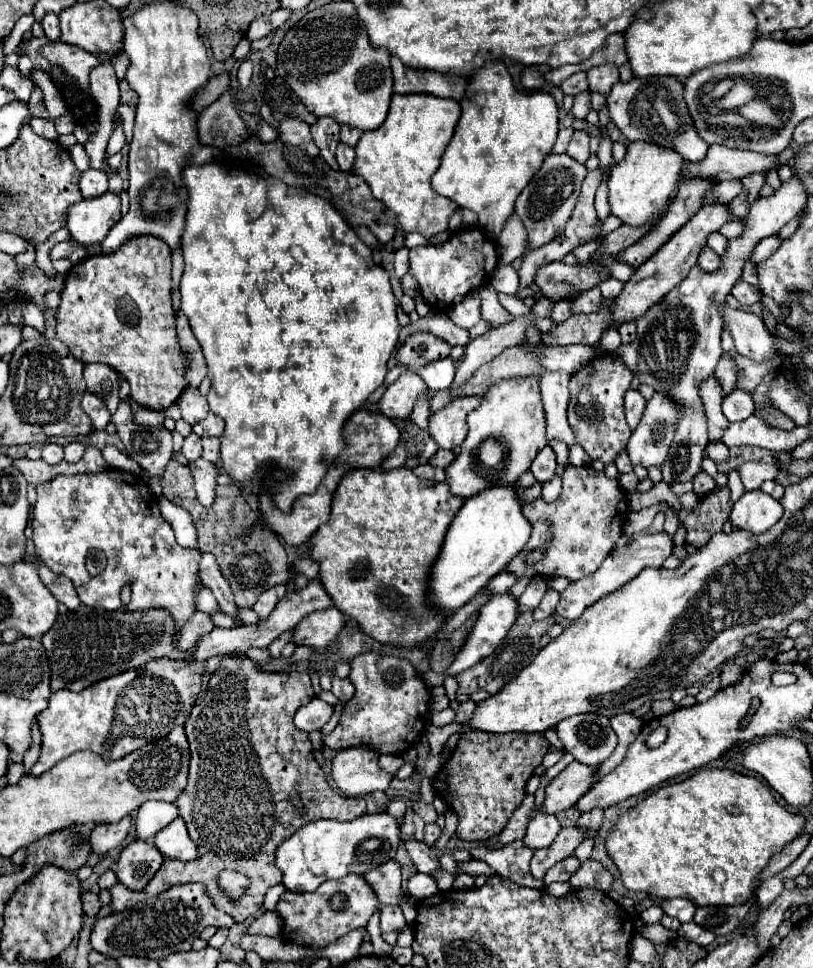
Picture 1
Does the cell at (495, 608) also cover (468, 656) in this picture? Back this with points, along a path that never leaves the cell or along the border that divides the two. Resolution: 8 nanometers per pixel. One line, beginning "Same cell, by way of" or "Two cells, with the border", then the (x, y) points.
Same cell, by way of (479, 632)

